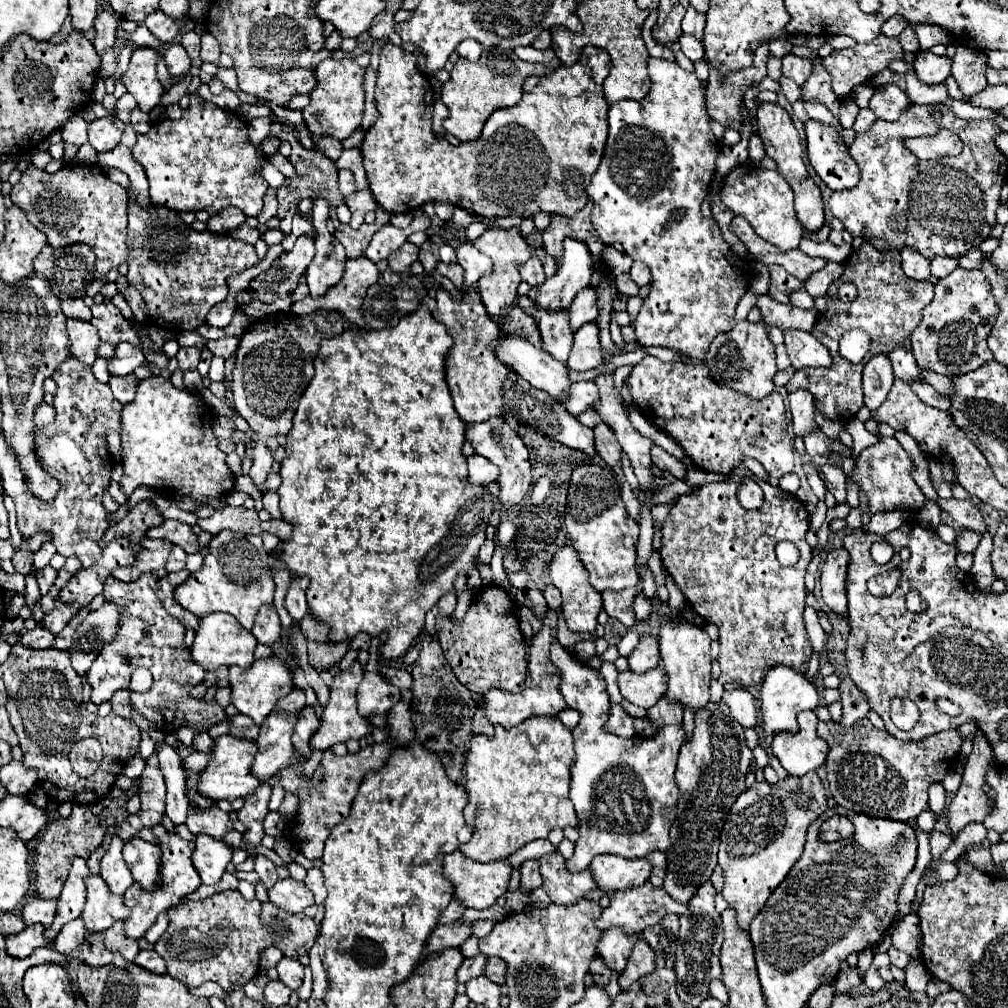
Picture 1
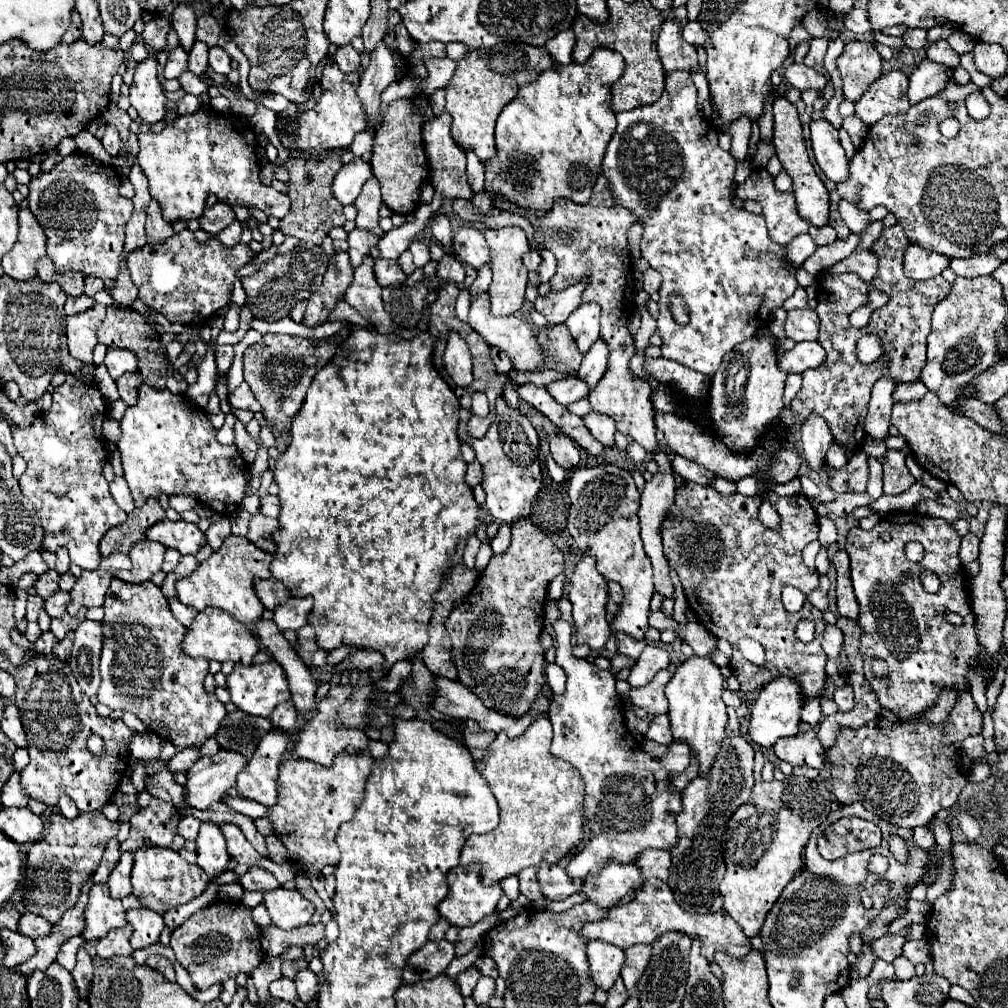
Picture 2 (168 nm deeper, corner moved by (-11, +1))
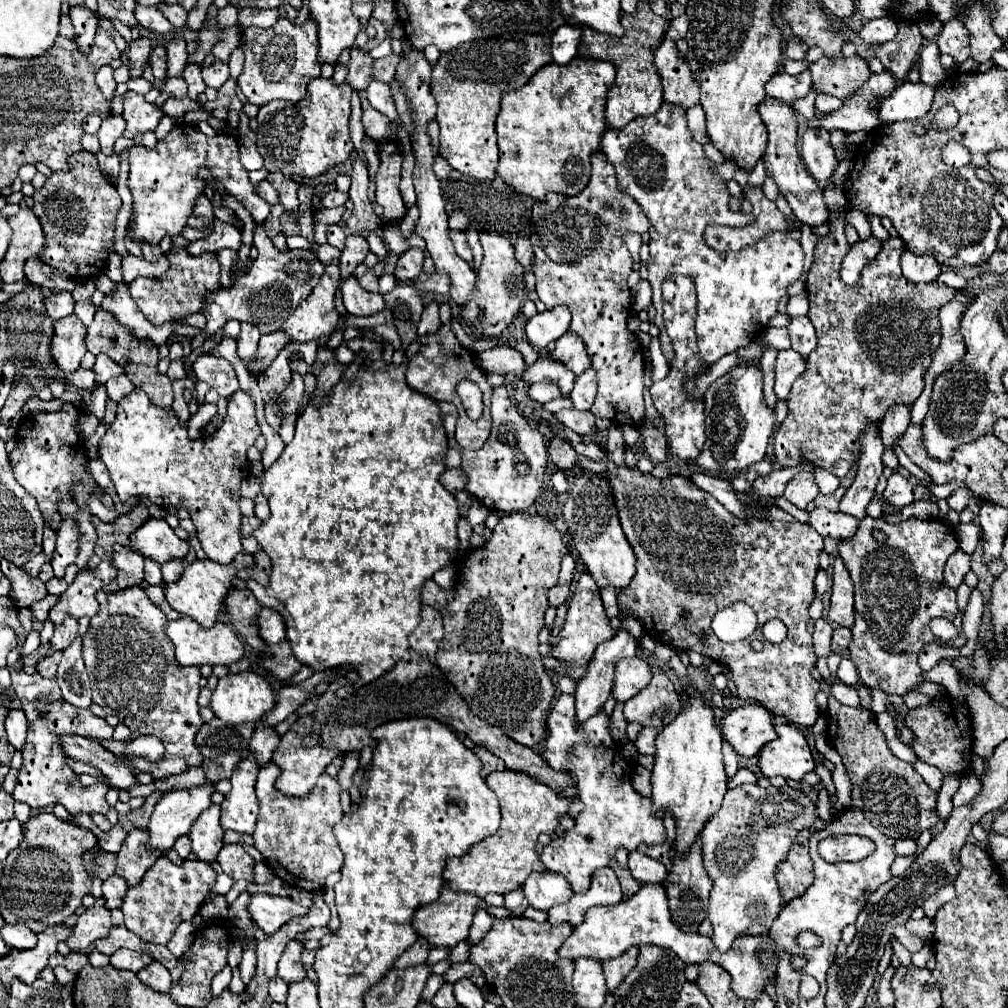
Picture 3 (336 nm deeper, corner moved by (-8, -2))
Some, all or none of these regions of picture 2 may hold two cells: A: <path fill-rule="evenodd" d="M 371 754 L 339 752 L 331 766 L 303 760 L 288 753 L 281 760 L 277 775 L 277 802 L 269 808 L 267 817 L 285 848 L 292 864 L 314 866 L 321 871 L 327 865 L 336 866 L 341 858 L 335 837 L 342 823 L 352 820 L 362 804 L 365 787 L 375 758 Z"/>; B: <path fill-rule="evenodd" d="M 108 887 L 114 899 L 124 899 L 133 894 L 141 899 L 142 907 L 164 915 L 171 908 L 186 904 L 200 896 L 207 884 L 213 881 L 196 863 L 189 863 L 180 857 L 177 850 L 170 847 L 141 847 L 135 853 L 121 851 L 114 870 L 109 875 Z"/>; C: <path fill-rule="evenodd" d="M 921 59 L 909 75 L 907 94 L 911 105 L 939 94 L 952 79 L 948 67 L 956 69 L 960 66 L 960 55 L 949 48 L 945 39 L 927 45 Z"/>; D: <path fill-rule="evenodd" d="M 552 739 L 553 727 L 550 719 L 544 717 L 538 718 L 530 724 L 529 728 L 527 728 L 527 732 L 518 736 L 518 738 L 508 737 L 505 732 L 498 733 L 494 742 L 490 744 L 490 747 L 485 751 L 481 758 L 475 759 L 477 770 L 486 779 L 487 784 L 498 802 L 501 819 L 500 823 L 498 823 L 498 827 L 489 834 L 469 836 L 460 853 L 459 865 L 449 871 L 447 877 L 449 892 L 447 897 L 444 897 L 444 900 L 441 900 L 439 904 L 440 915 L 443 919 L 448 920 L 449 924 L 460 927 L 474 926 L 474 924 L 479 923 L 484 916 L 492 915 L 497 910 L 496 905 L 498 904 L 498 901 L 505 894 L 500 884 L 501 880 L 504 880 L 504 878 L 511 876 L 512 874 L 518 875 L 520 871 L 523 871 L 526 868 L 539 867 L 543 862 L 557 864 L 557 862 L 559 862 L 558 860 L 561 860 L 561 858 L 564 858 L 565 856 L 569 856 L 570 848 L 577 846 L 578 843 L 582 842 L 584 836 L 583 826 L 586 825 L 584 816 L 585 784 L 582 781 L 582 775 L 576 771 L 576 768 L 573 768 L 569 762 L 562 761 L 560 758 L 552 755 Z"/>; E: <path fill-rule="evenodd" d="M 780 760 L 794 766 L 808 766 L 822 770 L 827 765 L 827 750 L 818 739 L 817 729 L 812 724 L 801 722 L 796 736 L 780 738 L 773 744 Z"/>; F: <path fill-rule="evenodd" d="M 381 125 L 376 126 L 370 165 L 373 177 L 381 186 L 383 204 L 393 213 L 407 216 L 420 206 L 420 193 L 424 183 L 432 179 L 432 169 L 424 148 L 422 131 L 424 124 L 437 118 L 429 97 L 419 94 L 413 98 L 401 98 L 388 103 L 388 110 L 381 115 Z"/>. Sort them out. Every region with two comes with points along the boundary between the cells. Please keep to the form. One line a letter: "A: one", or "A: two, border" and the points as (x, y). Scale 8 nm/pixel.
A: one
B: two, border (135, 853), (130, 870), (130, 885), (133, 893)
C: two, border (923, 56), (936, 61), (948, 66)
D: two, border (459, 865), (475, 862), (480, 868), (480, 878), (486, 884), (499, 883)
E: one
F: one

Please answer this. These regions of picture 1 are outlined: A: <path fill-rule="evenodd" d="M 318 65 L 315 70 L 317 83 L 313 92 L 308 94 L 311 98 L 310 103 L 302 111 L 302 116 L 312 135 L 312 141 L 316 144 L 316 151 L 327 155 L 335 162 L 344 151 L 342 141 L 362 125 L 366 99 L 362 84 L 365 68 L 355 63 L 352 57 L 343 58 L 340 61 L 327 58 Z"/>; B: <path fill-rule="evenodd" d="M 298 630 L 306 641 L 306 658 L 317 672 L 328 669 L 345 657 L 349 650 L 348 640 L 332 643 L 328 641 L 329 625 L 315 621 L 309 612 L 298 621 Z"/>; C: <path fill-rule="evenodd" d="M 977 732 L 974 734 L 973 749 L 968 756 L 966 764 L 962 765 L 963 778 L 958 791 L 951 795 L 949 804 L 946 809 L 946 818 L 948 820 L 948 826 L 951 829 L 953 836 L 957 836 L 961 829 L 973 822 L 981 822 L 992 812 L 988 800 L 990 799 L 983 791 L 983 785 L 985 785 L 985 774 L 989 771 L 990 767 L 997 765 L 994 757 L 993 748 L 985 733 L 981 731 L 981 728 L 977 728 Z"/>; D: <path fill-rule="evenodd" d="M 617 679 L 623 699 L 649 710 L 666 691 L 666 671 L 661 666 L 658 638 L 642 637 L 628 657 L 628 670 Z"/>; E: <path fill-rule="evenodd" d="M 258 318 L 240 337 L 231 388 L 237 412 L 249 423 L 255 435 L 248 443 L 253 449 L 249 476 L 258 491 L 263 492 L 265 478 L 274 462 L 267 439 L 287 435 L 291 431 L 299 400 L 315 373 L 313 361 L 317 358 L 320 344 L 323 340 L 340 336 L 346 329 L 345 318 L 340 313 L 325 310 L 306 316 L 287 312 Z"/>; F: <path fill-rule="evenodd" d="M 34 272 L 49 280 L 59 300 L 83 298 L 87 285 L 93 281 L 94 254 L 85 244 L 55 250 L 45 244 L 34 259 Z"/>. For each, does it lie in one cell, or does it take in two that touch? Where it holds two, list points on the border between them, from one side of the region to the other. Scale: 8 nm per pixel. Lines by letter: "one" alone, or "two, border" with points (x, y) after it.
A: two, border (312, 136), (333, 136), (341, 141)
B: one
C: one
D: two, border (660, 665), (643, 673), (628, 670)
E: one
F: one

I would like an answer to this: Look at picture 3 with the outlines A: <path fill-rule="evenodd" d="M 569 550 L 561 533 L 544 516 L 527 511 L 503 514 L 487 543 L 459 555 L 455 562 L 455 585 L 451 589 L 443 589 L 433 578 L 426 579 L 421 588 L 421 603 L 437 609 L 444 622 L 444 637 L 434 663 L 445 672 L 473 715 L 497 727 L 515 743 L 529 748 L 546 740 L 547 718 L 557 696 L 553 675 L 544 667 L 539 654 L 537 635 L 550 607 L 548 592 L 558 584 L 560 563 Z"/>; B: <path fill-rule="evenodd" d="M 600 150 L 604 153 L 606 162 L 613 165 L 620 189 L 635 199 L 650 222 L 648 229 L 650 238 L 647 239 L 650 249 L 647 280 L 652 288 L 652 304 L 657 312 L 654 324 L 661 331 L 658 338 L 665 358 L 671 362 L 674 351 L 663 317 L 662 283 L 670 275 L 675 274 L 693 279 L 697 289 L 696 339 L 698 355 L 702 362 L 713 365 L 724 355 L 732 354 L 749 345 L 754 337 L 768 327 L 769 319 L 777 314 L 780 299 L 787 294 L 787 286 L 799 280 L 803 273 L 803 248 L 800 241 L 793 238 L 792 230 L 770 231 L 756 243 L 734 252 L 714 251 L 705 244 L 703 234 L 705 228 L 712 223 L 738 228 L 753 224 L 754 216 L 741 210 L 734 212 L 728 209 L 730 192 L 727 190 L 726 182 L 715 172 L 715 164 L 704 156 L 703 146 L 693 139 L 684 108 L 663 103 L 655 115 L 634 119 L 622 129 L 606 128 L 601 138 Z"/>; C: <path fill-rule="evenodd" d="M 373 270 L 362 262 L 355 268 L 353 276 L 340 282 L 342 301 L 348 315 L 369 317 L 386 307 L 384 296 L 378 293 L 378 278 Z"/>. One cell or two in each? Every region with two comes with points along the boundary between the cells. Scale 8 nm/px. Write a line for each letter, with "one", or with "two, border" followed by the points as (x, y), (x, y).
A: one
B: one
C: two, border (353, 276), (363, 288), (377, 293)

